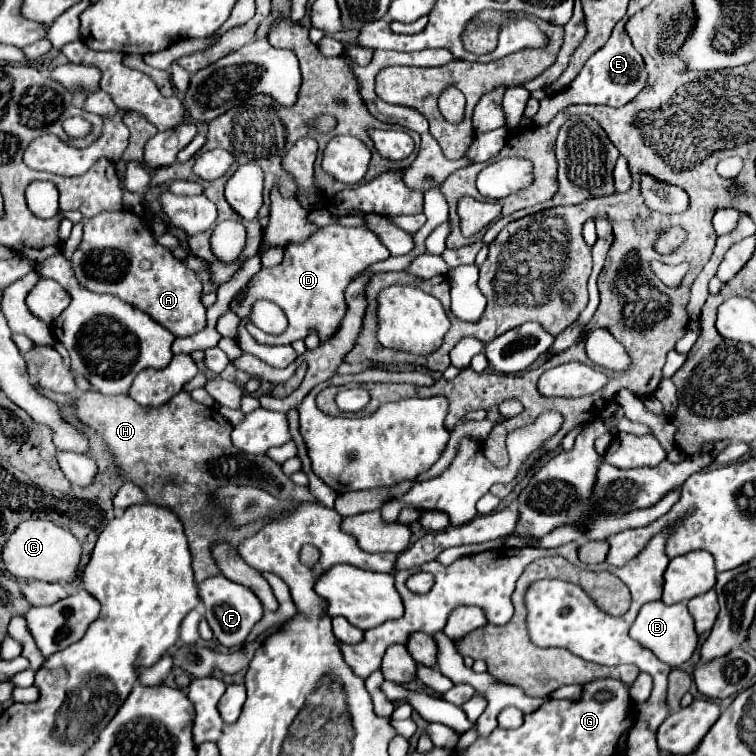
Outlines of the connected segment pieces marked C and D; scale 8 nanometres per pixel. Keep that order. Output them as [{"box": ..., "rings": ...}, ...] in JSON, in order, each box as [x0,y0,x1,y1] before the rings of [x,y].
[{"box":[3,519,81,581],"rings":[[[29,519],[21,521],[9,539],[3,545],[3,563],[5,569],[17,579],[39,579],[39,581],[71,581],[75,577],[79,559],[81,559],[81,543],[63,527],[43,521]]]},{"box":[233,225,389,345],"rings":[[[329,225],[313,233],[303,243],[291,243],[285,247],[285,257],[279,265],[261,269],[247,287],[247,297],[241,305],[233,307],[239,317],[249,317],[251,307],[259,299],[273,301],[279,305],[289,319],[287,329],[281,335],[269,335],[259,327],[247,323],[249,335],[263,345],[289,345],[291,341],[305,339],[309,329],[317,329],[319,339],[327,339],[339,327],[345,313],[343,293],[351,279],[369,267],[371,263],[385,261],[389,257],[387,247],[367,227],[341,227]]]}]

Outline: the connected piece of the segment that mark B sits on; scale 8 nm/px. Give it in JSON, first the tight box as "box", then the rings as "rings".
{"box":[629,599,697,667],"rings":[[[661,599],[659,601],[651,601],[645,603],[629,631],[629,635],[639,641],[643,647],[651,649],[663,663],[677,667],[681,663],[685,663],[695,647],[697,647],[697,633],[695,633],[695,625],[693,625],[693,617],[687,611],[687,607],[683,603],[677,605],[665,605]]]}

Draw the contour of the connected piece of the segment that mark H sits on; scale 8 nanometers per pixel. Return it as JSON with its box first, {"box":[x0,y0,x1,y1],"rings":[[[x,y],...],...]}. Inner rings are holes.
{"box":[73,389,315,581],"rings":[[[95,389],[83,391],[75,397],[73,403],[75,417],[95,429],[113,455],[115,467],[123,481],[131,481],[147,495],[149,503],[171,509],[183,523],[185,535],[189,541],[189,551],[193,557],[193,573],[195,581],[221,575],[217,563],[211,555],[211,547],[215,541],[227,541],[231,547],[239,547],[239,543],[253,536],[261,527],[253,523],[251,527],[229,527],[223,519],[221,511],[209,503],[209,493],[221,485],[237,483],[237,485],[253,485],[259,489],[267,489],[271,495],[279,499],[295,499],[295,501],[315,501],[307,487],[297,487],[283,475],[281,465],[273,463],[265,455],[247,455],[231,445],[231,423],[213,407],[205,407],[191,399],[189,393],[181,391],[171,401],[167,401],[159,409],[147,409],[137,405],[131,397],[117,395],[105,397]],[[221,523],[227,533],[225,539],[215,537],[215,527]]]}

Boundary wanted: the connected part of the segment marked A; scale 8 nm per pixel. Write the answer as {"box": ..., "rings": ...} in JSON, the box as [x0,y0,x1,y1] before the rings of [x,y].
{"box":[71,211,205,337],"rings":[[[129,211],[101,213],[83,219],[83,241],[71,255],[71,267],[81,287],[95,293],[111,293],[139,307],[175,337],[189,337],[205,329],[205,307],[201,303],[201,281],[181,265],[169,249],[157,245],[143,221]]]}

